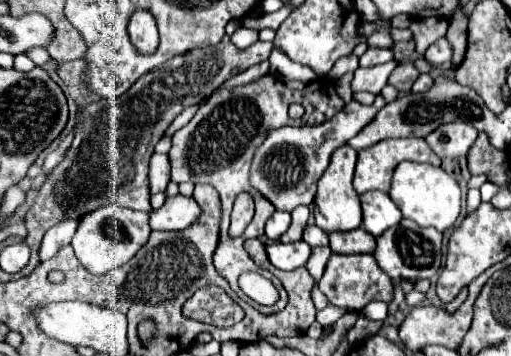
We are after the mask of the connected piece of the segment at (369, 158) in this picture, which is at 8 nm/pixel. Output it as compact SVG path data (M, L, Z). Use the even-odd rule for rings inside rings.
M397 138L397 140L383 140L377 142L375 146L361 150L359 158L357 158L357 170L355 170L355 178L353 178L353 186L359 194L369 192L369 190L381 190L387 192L391 186L391 178L393 178L393 170L403 162L403 160L425 160L427 164L433 166L441 166L441 158L427 146L427 142L423 138Z

